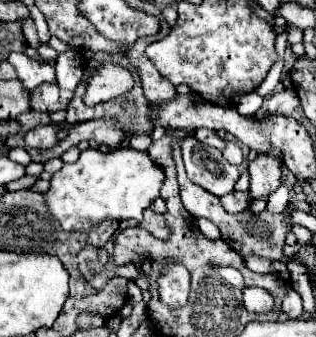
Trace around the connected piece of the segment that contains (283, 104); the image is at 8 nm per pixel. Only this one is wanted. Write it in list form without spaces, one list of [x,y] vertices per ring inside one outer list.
[[[284,89],[281,92],[273,92],[267,96],[267,102],[263,102],[261,110],[251,118],[265,118],[269,114],[285,114],[291,116],[291,112],[299,106],[299,98],[293,89]]]

